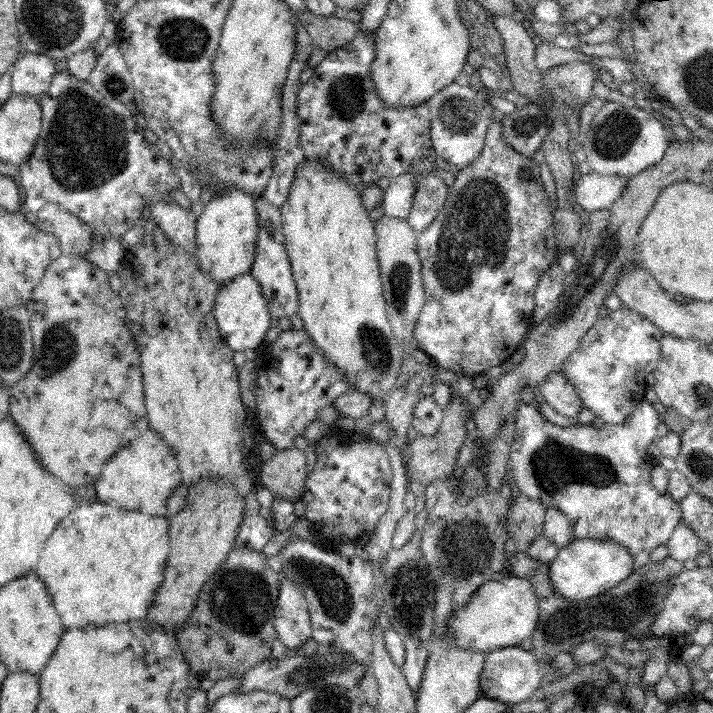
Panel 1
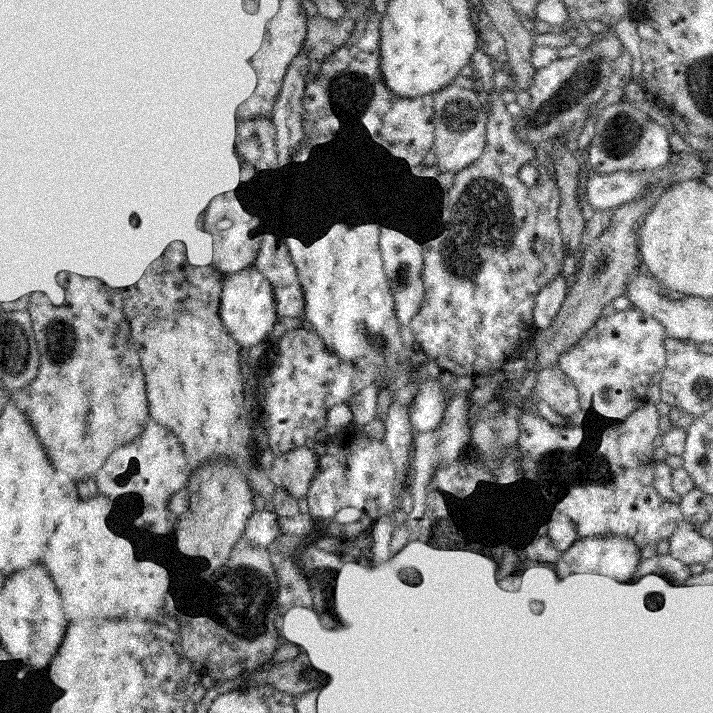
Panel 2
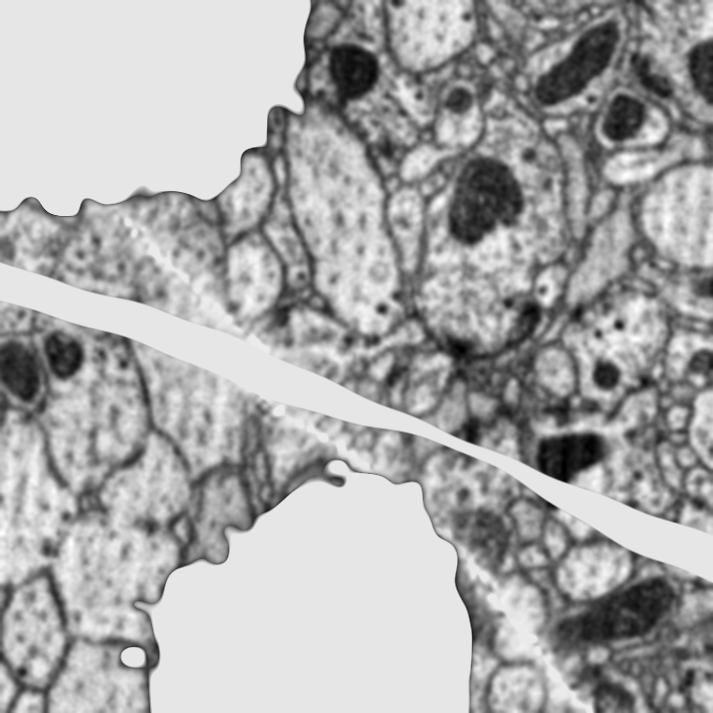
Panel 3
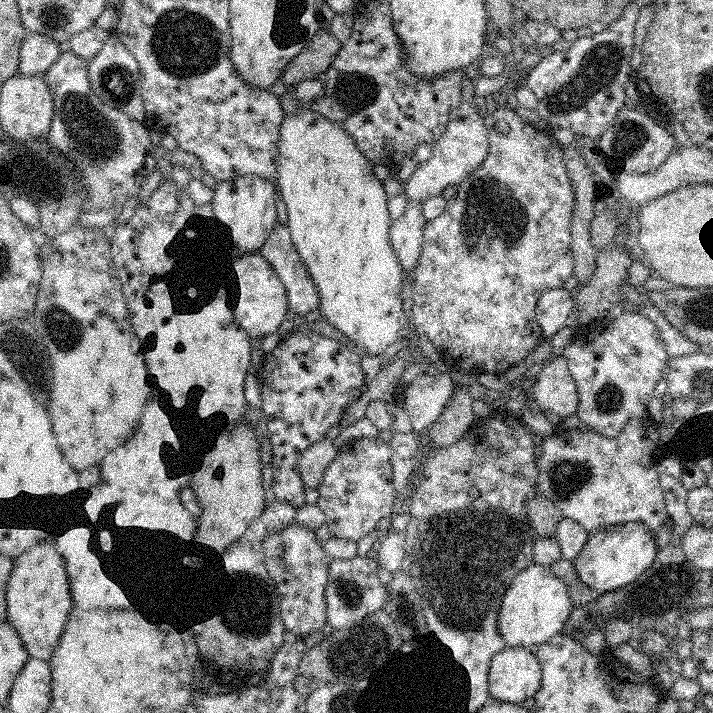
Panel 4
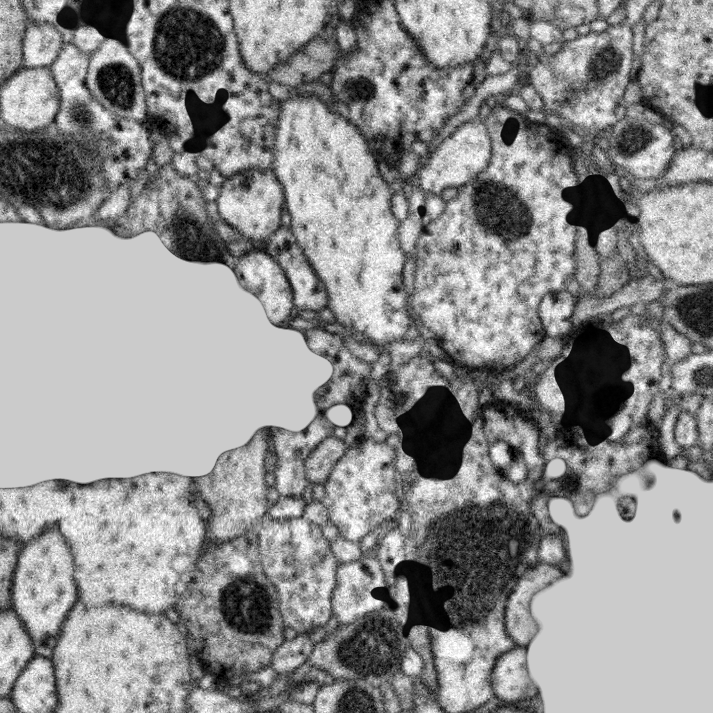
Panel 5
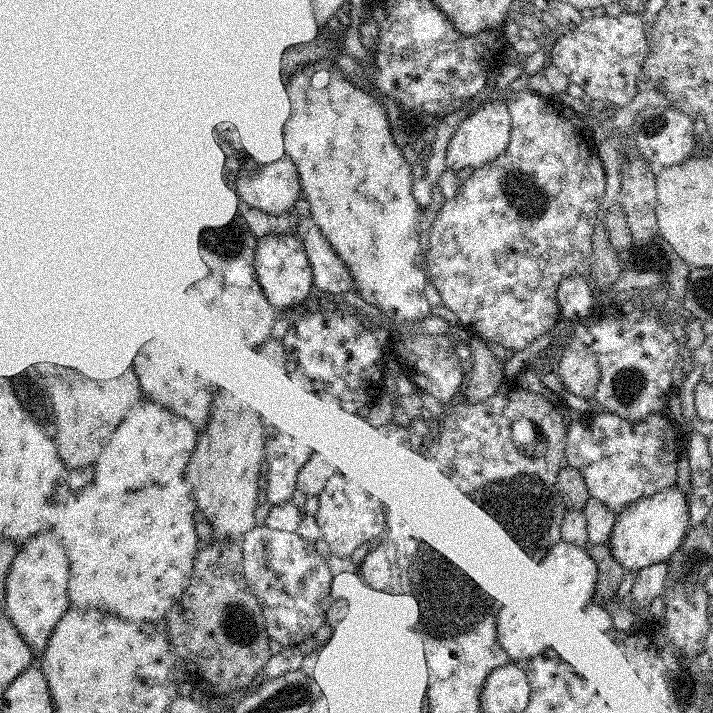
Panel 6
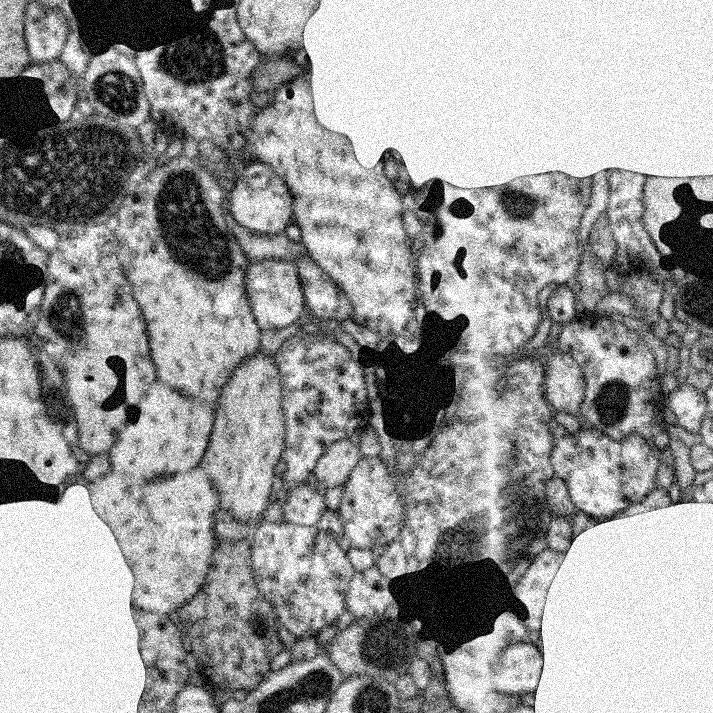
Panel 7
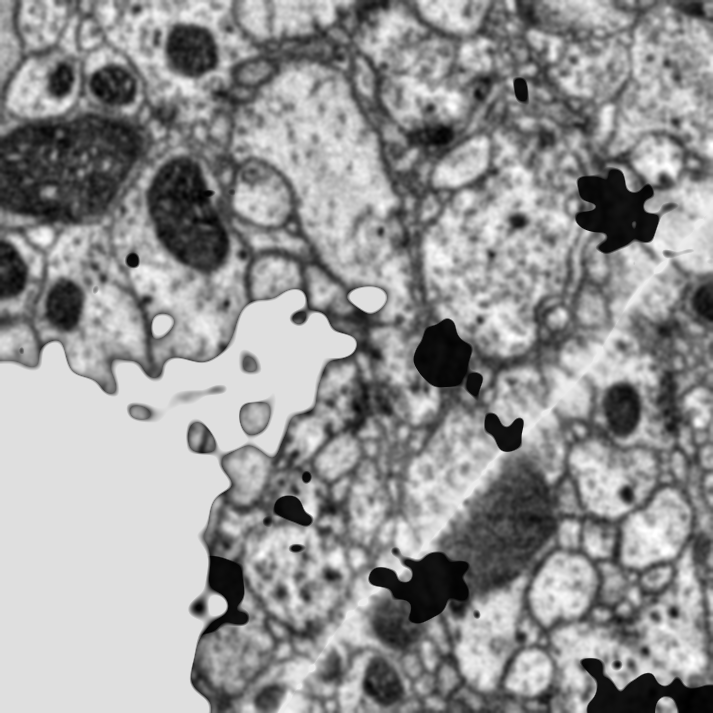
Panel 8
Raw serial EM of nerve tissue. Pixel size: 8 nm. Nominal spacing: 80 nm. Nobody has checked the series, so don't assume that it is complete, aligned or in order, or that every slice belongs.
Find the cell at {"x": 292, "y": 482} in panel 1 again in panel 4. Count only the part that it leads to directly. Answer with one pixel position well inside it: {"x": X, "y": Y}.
{"x": 312, "y": 464}

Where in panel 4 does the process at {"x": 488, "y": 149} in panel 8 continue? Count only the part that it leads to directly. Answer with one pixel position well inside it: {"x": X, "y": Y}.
{"x": 463, "y": 148}

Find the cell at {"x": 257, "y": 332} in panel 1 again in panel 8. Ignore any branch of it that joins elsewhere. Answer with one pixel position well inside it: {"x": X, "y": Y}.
{"x": 276, "y": 283}

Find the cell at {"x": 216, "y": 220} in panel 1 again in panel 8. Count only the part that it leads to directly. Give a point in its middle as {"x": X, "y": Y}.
{"x": 260, "y": 195}

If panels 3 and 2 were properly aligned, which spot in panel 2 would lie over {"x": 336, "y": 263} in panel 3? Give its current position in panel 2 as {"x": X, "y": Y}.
{"x": 334, "y": 290}

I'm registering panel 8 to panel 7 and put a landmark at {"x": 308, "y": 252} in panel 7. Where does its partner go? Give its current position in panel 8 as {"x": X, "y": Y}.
{"x": 302, "y": 249}

